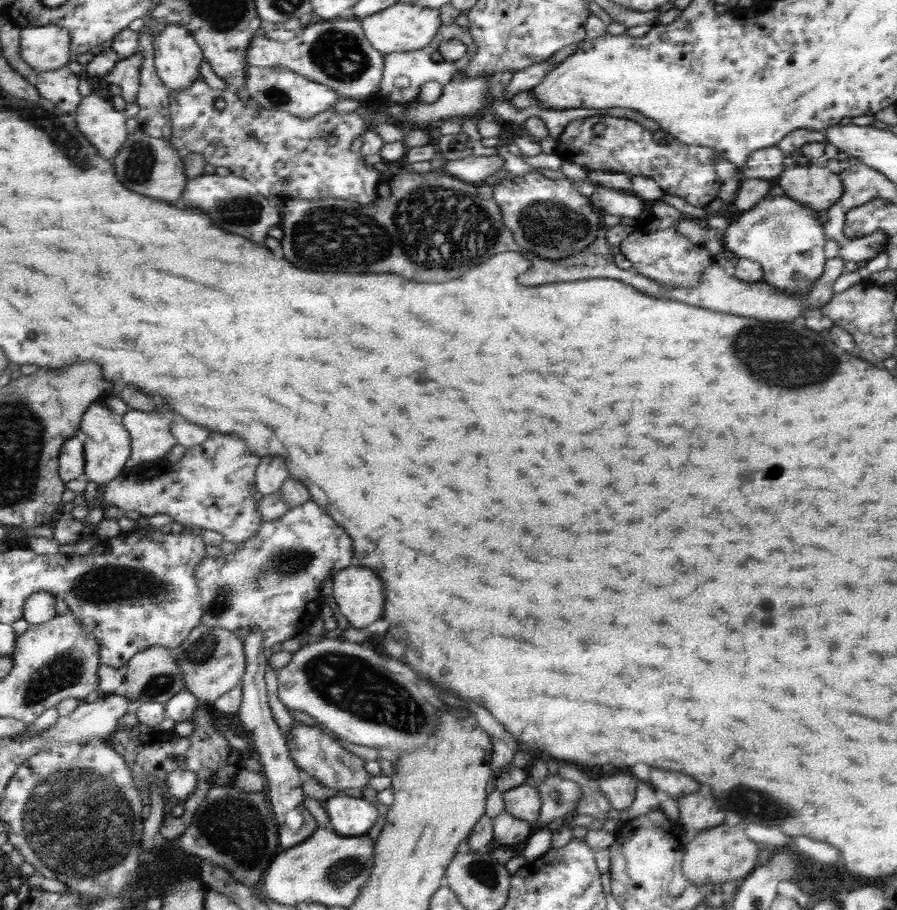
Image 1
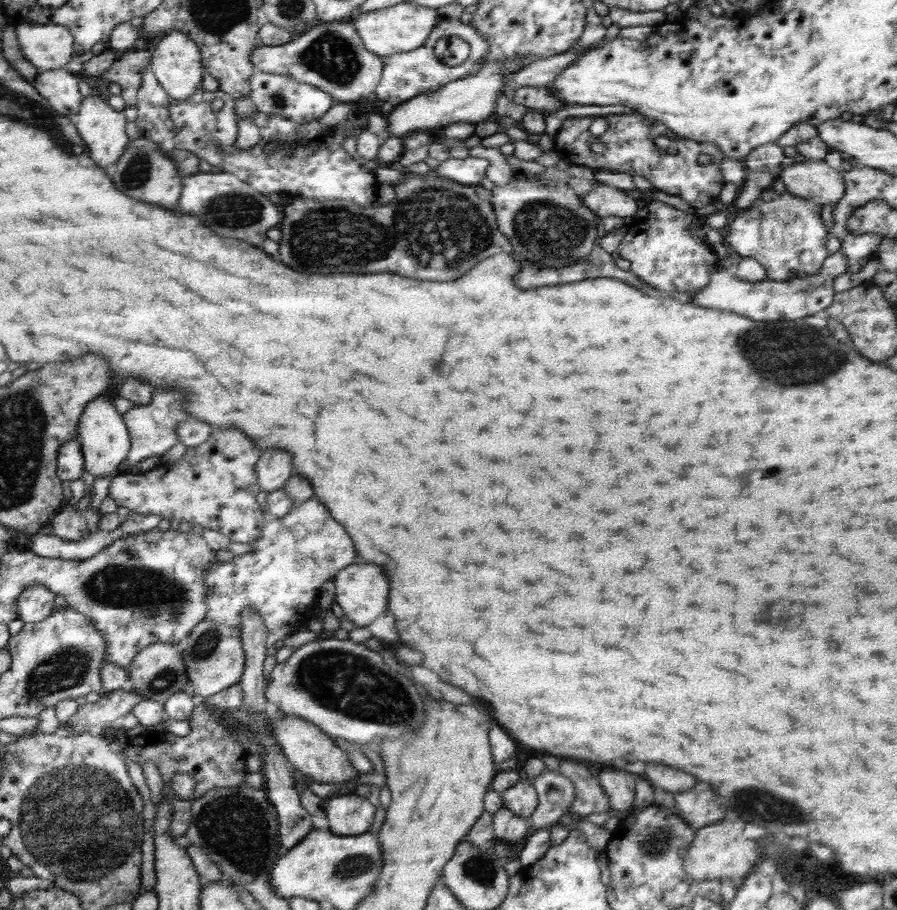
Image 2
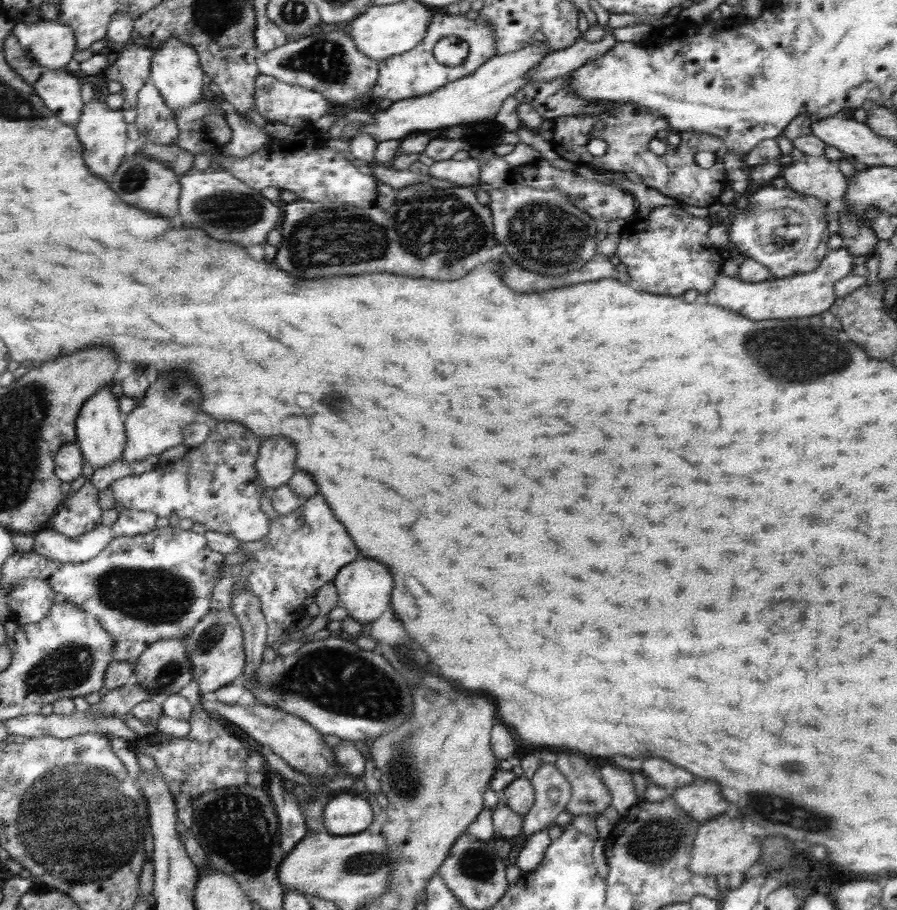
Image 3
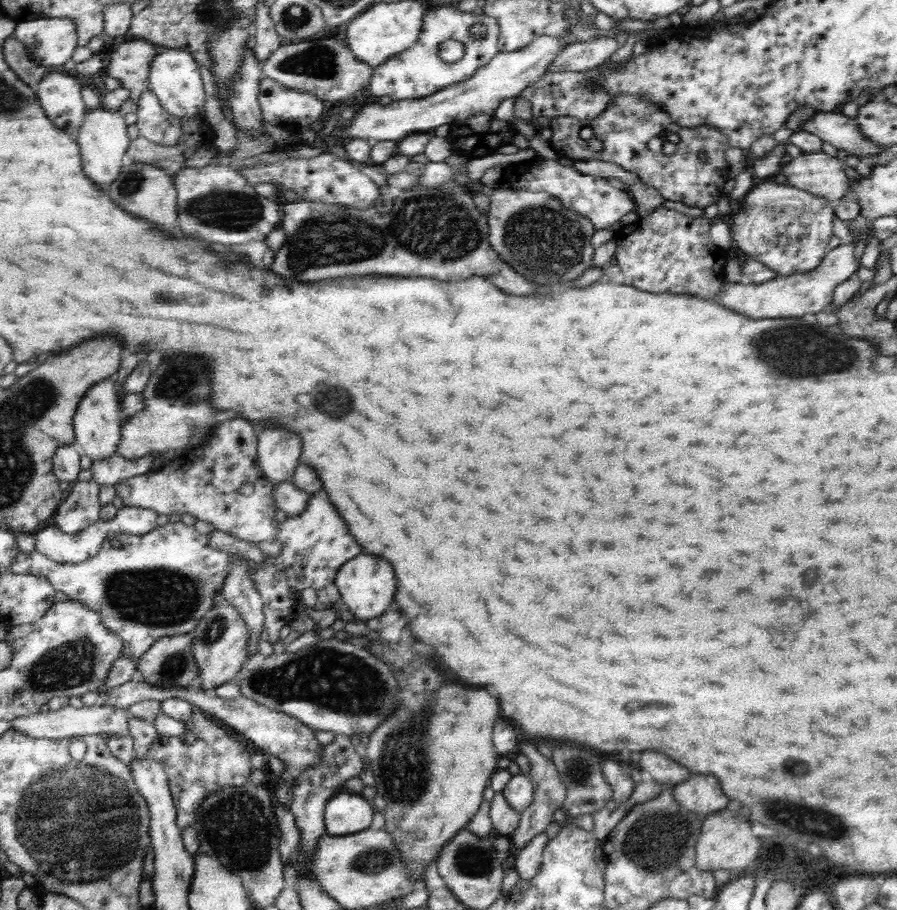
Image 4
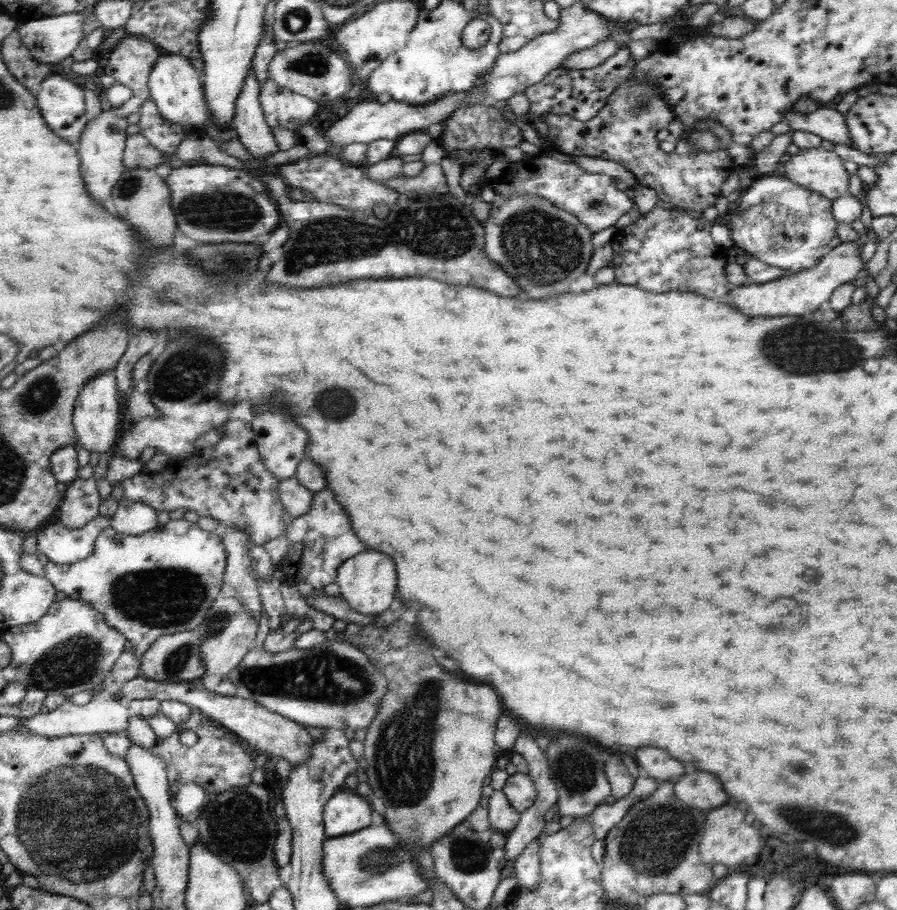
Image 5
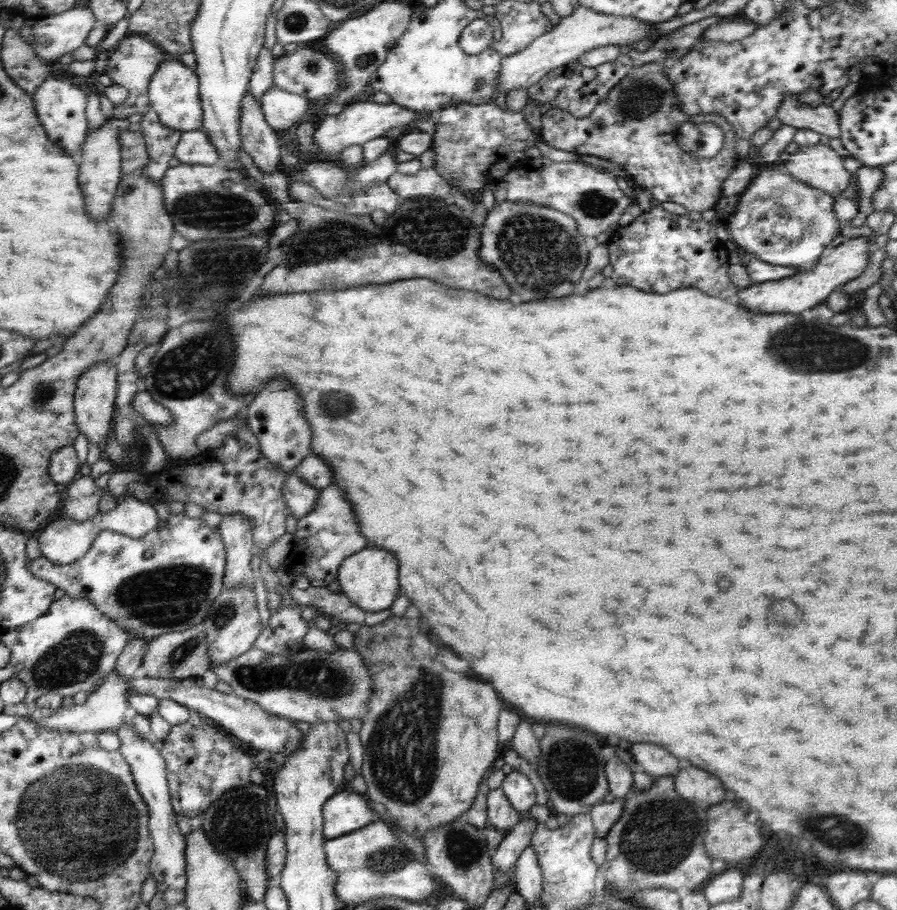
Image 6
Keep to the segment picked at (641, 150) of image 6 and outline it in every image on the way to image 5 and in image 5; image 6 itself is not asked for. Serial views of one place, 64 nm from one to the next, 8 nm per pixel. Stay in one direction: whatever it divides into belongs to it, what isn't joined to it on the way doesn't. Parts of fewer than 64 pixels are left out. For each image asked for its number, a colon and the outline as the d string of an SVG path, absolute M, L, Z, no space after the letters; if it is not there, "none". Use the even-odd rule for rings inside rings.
5: M625 80L625 84L621 84L611 92L611 96L601 106L597 116L587 122L575 120L567 114L545 116L547 118L545 122L551 128L547 144L551 150L571 158L587 156L613 160L621 164L627 172L631 172L639 186L653 188L661 202L689 212L693 210L703 212L715 206L715 200L721 196L723 182L735 170L725 152L733 144L729 136L731 132L717 120L701 120L693 126L693 130L713 132L713 136L717 138L717 148L709 154L693 150L691 142L685 140L687 128L683 128L683 124L667 106L663 92L651 86L653 84L647 80L641 84L637 80ZM667 132L673 132L679 138L669 154L665 154L659 148L659 138L665 136Z

